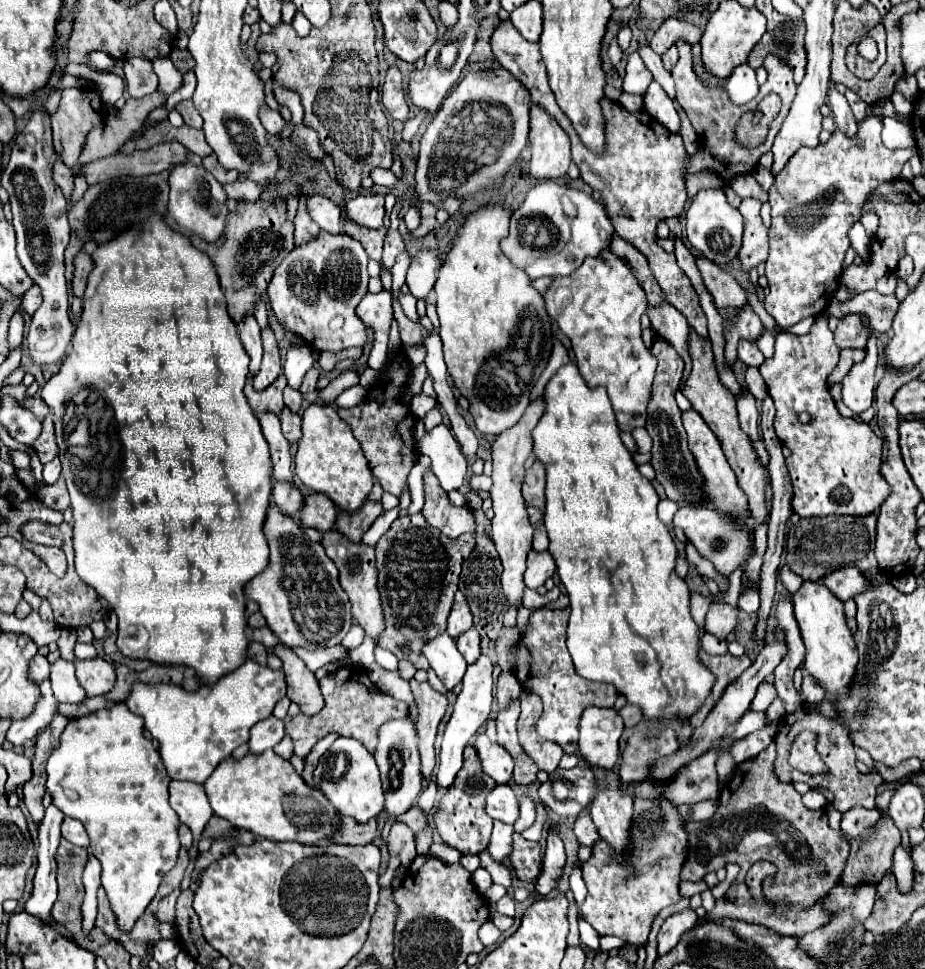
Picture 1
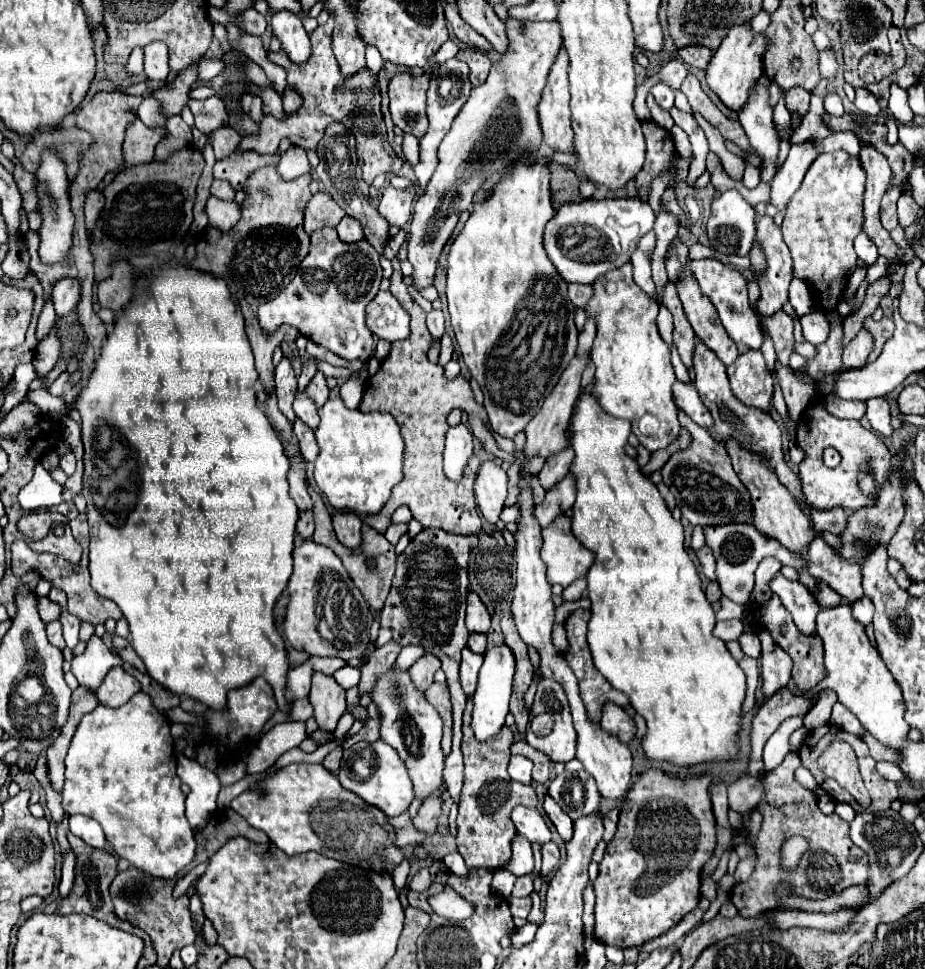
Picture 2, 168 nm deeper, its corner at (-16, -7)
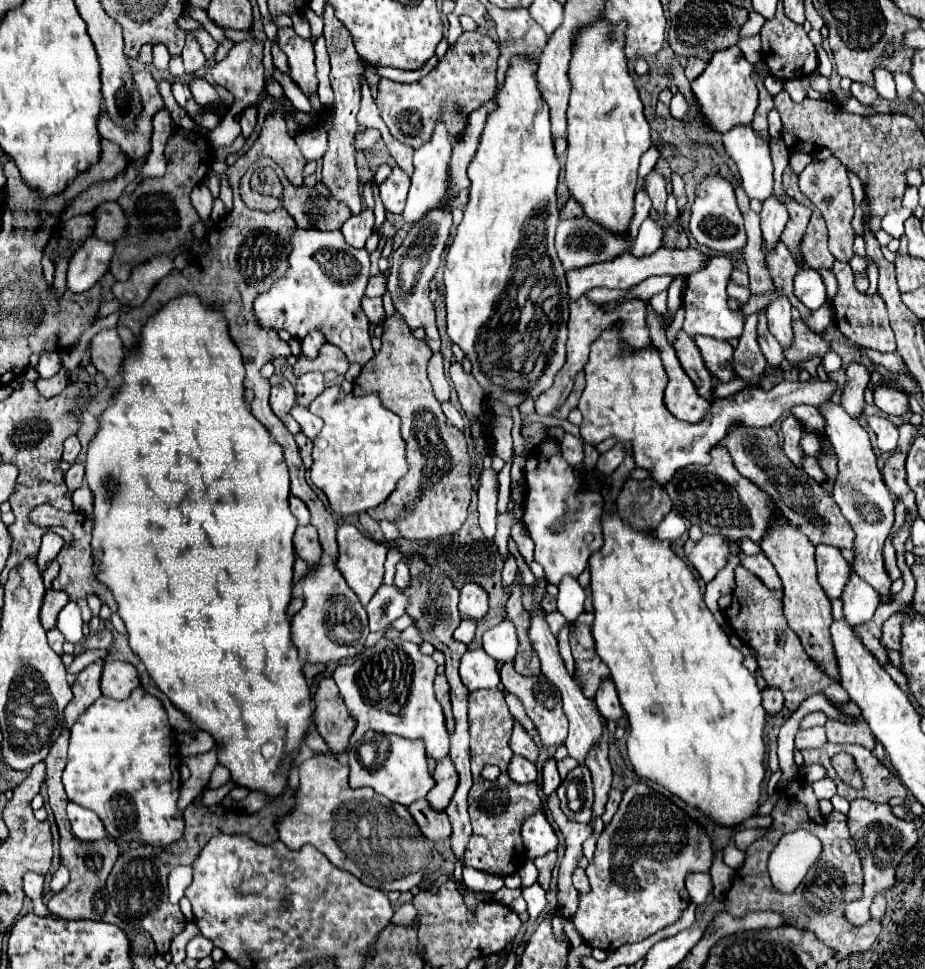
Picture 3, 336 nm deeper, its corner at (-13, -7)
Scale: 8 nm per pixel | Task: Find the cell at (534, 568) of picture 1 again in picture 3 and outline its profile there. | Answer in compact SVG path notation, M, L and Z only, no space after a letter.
M551 439L529 453L525 481L527 497L523 523L535 541L535 561L543 567L547 583L559 585L565 575L577 579L587 569L587 559L603 545L603 535L599 535L599 517L603 511L601 493L579 493L581 481L561 457L559 443Z

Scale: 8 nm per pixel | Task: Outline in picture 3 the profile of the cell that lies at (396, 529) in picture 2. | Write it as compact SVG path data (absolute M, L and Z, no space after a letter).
M343 523L337 529L337 545L339 545L339 561L337 567L341 569L345 581L349 583L349 587L357 593L359 601L363 605L367 605L369 599L373 599L373 595L377 593L377 589L381 587L383 581L383 563L385 563L385 555L387 555L387 545L385 543L375 543L373 539L365 537L355 525Z

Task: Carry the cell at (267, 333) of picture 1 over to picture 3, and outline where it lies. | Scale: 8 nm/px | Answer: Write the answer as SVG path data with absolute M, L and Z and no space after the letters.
M273 375L269 383L271 383L271 409L287 425L287 429L295 435L299 431L299 425L289 413L291 407L297 403L295 387L283 375Z

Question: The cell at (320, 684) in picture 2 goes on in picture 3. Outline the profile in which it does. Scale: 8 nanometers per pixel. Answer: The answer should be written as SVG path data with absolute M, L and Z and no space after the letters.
M323 677L319 681L313 701L315 701L313 721L317 725L317 731L327 741L333 753L343 753L355 729L355 721L353 719L349 721L345 701L341 693L337 693L337 683L331 677Z

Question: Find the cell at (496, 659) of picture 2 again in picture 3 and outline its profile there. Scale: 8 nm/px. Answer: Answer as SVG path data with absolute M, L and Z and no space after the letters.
M501 621L493 629L485 631L483 635L483 649L489 657L493 657L497 663L513 661L517 655L517 635L511 621Z

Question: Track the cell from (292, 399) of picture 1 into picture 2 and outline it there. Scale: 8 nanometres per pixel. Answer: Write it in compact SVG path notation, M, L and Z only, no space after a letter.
M306 395L296 397L296 401L294 401L294 413L296 413L298 419L304 421L310 429L316 429L318 423L320 423L318 407L316 407L316 403L314 403L310 397L306 397Z

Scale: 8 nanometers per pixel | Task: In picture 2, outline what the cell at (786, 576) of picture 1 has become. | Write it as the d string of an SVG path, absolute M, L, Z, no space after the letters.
M822 585L822 589L816 595L822 607L838 607L842 603L842 597L836 591L832 591L828 585Z

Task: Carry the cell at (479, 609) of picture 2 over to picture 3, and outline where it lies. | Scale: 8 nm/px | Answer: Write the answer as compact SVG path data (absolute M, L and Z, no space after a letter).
M467 583L461 589L461 601L459 601L459 613L463 619L473 619L473 621L481 621L489 611L487 605L487 593L475 585L475 583Z

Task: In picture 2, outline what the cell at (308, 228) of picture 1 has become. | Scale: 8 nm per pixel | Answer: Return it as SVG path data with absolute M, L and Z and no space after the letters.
M316 193L304 207L304 229L308 233L320 229L320 227L336 227L338 221L344 217L344 209L338 207L336 201L328 193Z

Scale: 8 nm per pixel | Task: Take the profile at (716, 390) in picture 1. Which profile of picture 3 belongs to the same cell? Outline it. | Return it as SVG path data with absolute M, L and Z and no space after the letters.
M777 515L771 519L767 535L759 543L763 553L771 559L775 565L781 581L783 581L783 609L785 617L789 619L789 625L797 635L801 637L801 643L807 653L811 653L813 661L825 661L829 669L833 669L833 677L837 677L837 665L833 665L833 645L829 645L829 625L833 621L831 617L831 603L829 597L825 595L823 587L817 581L817 571L815 571L815 547L811 541L795 529L785 515Z

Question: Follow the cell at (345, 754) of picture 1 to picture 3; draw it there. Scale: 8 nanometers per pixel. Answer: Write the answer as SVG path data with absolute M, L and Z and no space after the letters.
M367 731L363 735L363 743L373 741L375 745L375 759L371 767L363 767L361 757L357 751L349 751L349 785L351 787L371 787L375 793L387 797L393 803L411 805L417 799L423 799L429 789L435 785L433 777L427 771L427 759L425 759L425 747L421 741L405 741L403 737L389 735L381 737L373 731Z

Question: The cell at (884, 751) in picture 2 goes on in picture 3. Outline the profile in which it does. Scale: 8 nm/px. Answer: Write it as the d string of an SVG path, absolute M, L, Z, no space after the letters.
M829 717L825 729L827 729L827 739L833 743L859 743L869 751L875 749L875 739L865 721L861 719L857 723L843 723L839 719Z

